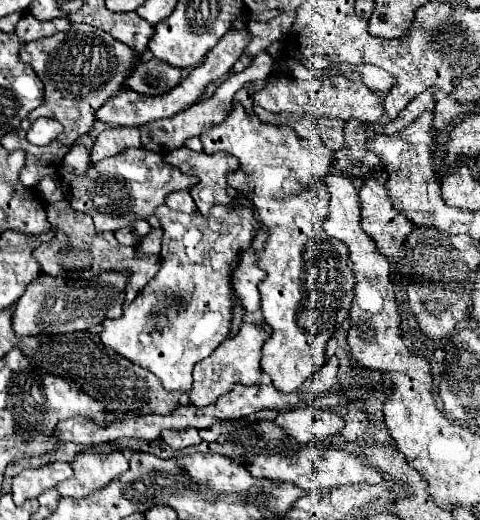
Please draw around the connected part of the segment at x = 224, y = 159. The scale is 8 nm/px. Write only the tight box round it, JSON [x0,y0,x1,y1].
[165,146,239,216]

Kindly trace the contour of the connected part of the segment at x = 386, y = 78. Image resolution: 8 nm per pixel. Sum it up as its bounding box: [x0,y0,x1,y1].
[359,66,395,94]

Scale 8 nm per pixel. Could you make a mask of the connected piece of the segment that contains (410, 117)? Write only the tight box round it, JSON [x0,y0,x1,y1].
[385,89,434,136]

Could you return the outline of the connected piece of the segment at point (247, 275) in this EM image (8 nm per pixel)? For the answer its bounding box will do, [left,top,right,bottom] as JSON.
[233,222,267,312]

